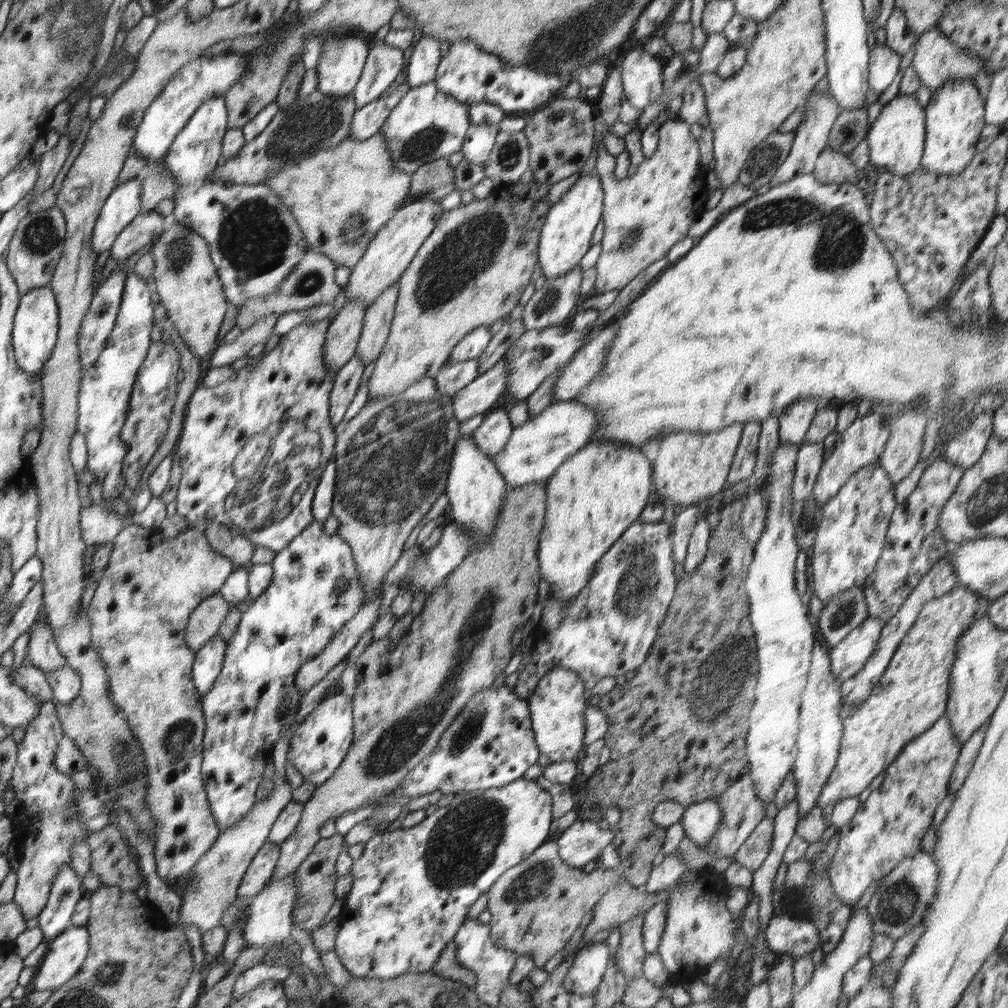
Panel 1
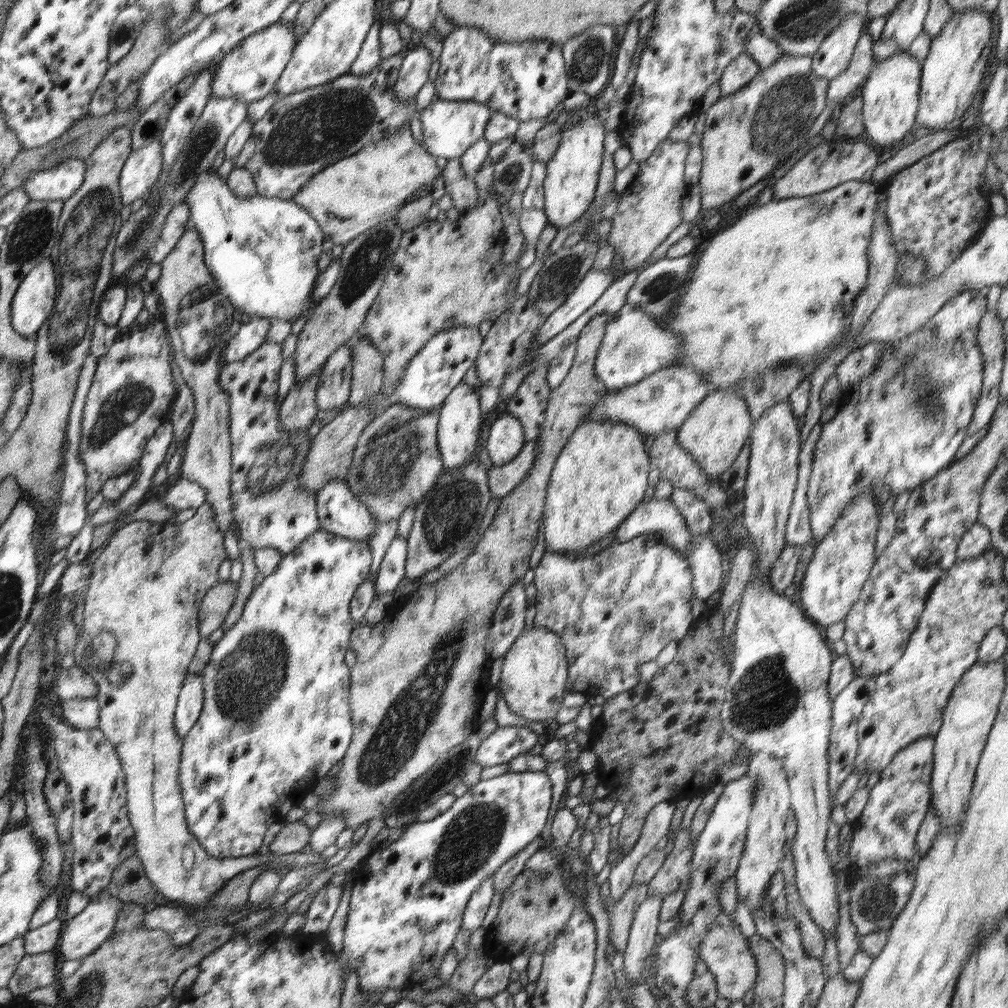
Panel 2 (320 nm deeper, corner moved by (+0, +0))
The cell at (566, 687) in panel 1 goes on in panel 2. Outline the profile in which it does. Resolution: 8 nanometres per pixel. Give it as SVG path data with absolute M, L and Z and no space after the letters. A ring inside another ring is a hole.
M533 625L530 629L524 628L516 637L515 643L503 656L500 680L496 685L501 688L513 714L543 726L548 720L556 722L556 714L564 707L563 700L567 694L568 663L565 652L560 637L547 628Z

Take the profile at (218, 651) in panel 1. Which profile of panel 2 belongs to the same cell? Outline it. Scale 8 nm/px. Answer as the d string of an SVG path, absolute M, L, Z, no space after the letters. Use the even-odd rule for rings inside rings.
M201 672L187 675L186 682L179 692L178 707L175 710L176 733L180 734L180 739L186 738L190 729L198 723L205 699Z

